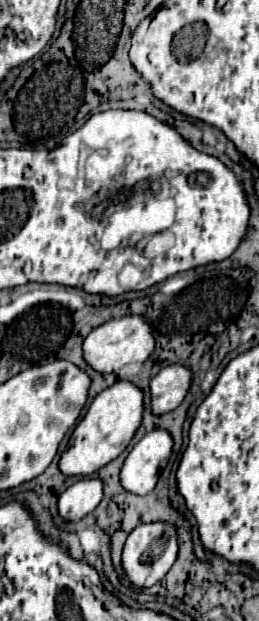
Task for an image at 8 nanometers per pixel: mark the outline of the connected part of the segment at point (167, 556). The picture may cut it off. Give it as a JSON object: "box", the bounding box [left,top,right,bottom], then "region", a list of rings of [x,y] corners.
{"box":[122,521,178,587],"region":[[[152,521],[138,525],[126,539],[124,553],[122,553],[122,567],[126,577],[136,587],[150,587],[160,581],[178,557],[178,527],[168,521]]]}

